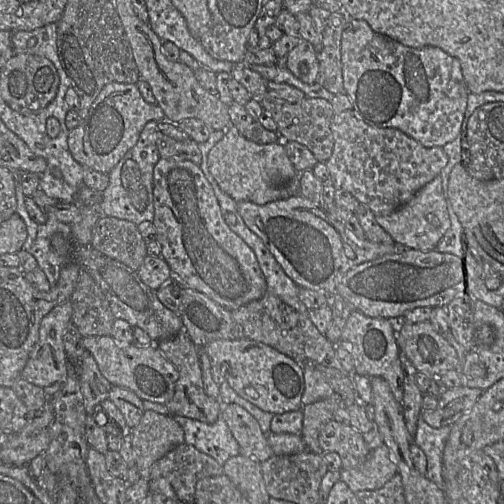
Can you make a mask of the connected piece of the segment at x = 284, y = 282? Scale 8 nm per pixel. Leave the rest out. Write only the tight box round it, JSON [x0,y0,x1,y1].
[228,213,309,314]

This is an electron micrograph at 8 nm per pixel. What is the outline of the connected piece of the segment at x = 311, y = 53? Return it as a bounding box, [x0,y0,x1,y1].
[285,40,319,83]

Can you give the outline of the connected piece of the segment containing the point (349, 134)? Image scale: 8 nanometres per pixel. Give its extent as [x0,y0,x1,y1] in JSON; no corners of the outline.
[325,109,448,215]

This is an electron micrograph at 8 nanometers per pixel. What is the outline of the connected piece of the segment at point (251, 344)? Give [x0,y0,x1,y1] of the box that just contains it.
[205,339,305,415]

